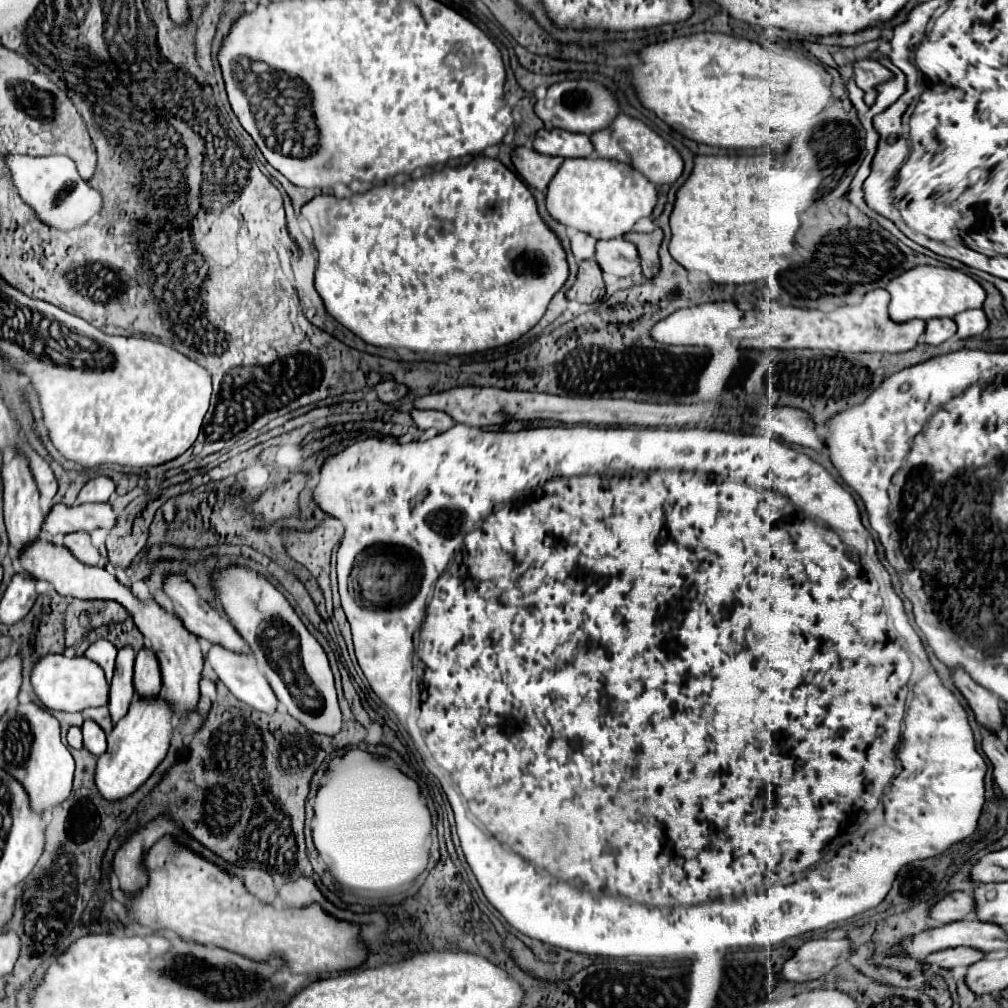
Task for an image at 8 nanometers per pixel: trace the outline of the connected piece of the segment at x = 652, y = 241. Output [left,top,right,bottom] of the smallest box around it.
[623,229,663,279]

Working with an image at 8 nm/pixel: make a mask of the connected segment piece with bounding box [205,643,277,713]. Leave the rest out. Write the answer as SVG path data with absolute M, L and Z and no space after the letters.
M213 643L205 655L205 661L215 669L217 677L239 701L263 713L273 713L277 709L277 697L259 671L253 655L235 653Z

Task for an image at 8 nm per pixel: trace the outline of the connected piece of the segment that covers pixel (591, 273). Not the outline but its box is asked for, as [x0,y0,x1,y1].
[565,259,605,303]

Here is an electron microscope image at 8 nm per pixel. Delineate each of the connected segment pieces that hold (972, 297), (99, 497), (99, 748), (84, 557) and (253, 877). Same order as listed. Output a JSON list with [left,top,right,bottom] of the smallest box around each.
[[885,267,985,321],[77,475,115,503],[83,719,107,755],[63,531,101,565],[235,867,277,903]]

